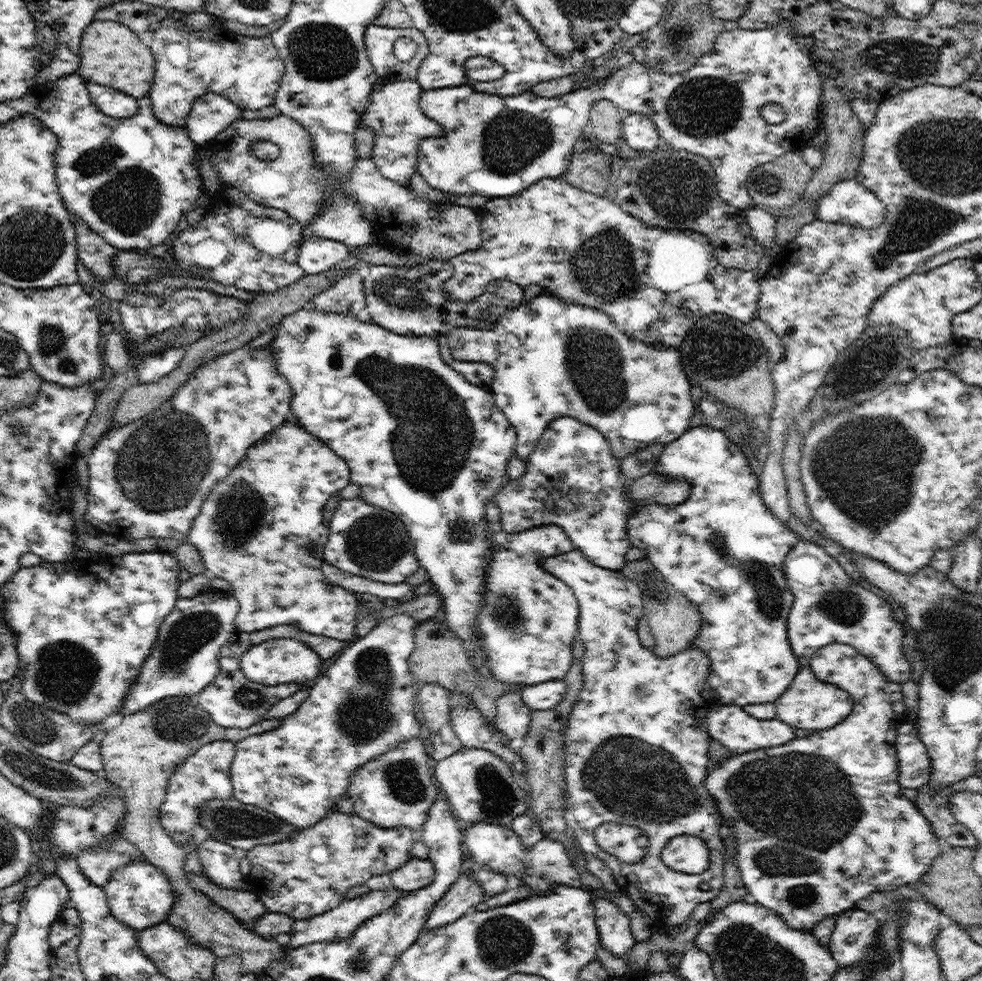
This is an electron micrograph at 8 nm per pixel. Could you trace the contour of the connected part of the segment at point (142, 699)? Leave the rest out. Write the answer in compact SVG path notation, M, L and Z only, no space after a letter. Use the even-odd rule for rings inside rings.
M211 588L192 598L179 598L172 612L162 621L158 631L158 638L153 652L144 661L140 674L134 686L127 692L121 706L122 716L134 714L144 710L153 702L161 698L177 697L180 695L193 697L201 693L209 682L212 682L219 671L219 652L221 646L238 632L235 625L236 615L239 613L239 600L228 591Z

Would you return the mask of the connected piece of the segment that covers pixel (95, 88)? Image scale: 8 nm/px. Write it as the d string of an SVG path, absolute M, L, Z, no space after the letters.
M89 85L94 104L112 118L130 118L139 112L139 99L110 86Z

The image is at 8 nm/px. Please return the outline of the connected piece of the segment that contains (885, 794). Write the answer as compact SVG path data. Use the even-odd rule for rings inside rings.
M833 642L817 650L811 658L810 666L816 678L835 684L850 694L853 698L853 709L849 716L832 728L817 731L817 733L803 738L796 737L794 740L774 748L751 750L744 754L731 753L730 758L725 762L721 762L720 765L711 765L710 773L704 779L704 788L716 800L716 808L723 818L722 823L724 821L730 823L732 834L736 838L738 870L747 887L749 899L764 906L764 909L779 914L782 920L794 930L813 930L814 926L821 920L825 920L827 916L839 915L846 913L846 910L855 909L856 903L872 894L872 891L880 890L893 893L902 891L905 884L918 882L920 877L930 870L932 861L941 853L940 845L938 845L939 840L934 835L931 824L916 808L916 803L911 802L902 794L903 787L898 783L900 764L895 747L897 730L902 724L910 721L901 685L890 682L868 657L860 654L853 646L839 642Z

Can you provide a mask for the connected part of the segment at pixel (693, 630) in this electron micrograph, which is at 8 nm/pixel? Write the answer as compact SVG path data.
M648 558L626 562L619 571L634 581L642 591L643 618L647 620L655 640L654 654L662 658L672 657L690 649L701 629L702 617L698 607L685 594L672 586L648 561Z

